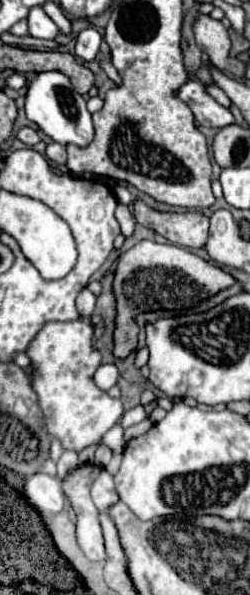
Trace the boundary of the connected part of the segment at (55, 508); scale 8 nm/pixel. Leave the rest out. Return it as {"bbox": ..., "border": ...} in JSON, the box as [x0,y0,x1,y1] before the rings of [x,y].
{"bbox":[24,473,66,513],"border":[[[36,473],[28,477],[24,483],[24,495],[38,511],[40,509],[46,509],[48,513],[64,511],[66,497],[62,493],[62,483],[46,473]]]}

